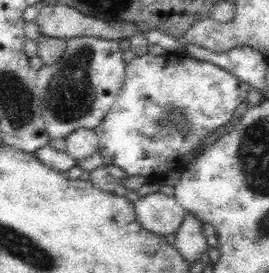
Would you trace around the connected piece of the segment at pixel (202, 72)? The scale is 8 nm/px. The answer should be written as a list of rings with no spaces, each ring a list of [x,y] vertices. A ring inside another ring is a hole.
[[[147,52],[144,55],[135,55],[130,63],[125,64],[125,80],[109,113],[94,128],[99,139],[97,151],[103,155],[105,166],[116,165],[130,176],[148,176],[154,173],[164,175],[166,171],[179,171],[185,166],[182,157],[186,153],[195,149],[220,125],[232,120],[236,107],[246,101],[249,87],[250,84],[232,75],[232,72],[212,62],[194,59],[186,53],[166,52],[163,55],[154,55]],[[170,111],[183,112],[186,125],[182,129],[178,129],[168,118]]]

